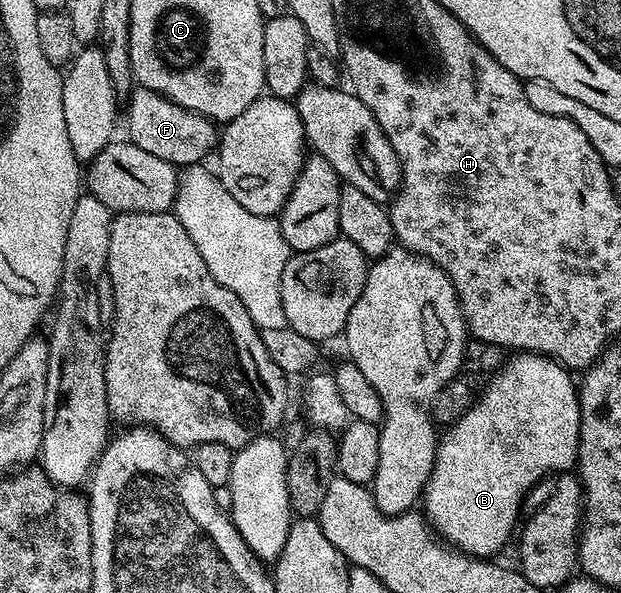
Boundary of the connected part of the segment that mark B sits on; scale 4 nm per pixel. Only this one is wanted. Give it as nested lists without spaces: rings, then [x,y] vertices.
[[[519,352],[511,357],[491,375],[495,376],[479,396],[477,393],[470,409],[441,433],[434,469],[430,471],[424,489],[424,515],[429,527],[451,548],[457,548],[467,556],[497,557],[494,555],[509,540],[511,543],[519,527],[518,511],[522,508],[522,499],[545,476],[569,473],[578,463],[582,408],[578,405],[576,380],[570,377],[573,375],[551,356]]]

